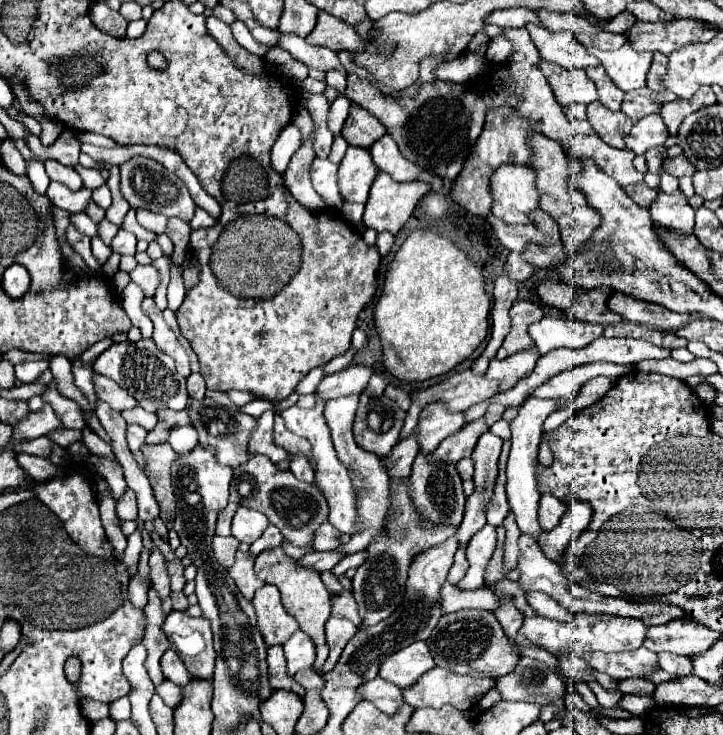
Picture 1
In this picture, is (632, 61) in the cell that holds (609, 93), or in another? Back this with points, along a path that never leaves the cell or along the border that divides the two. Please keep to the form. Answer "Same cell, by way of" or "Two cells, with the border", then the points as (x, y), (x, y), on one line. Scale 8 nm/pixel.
Two cells, with the border (600, 65), (603, 65), (605, 67), (605, 70), (607, 71), (609, 78), (611, 78), (611, 80), (624, 93)

